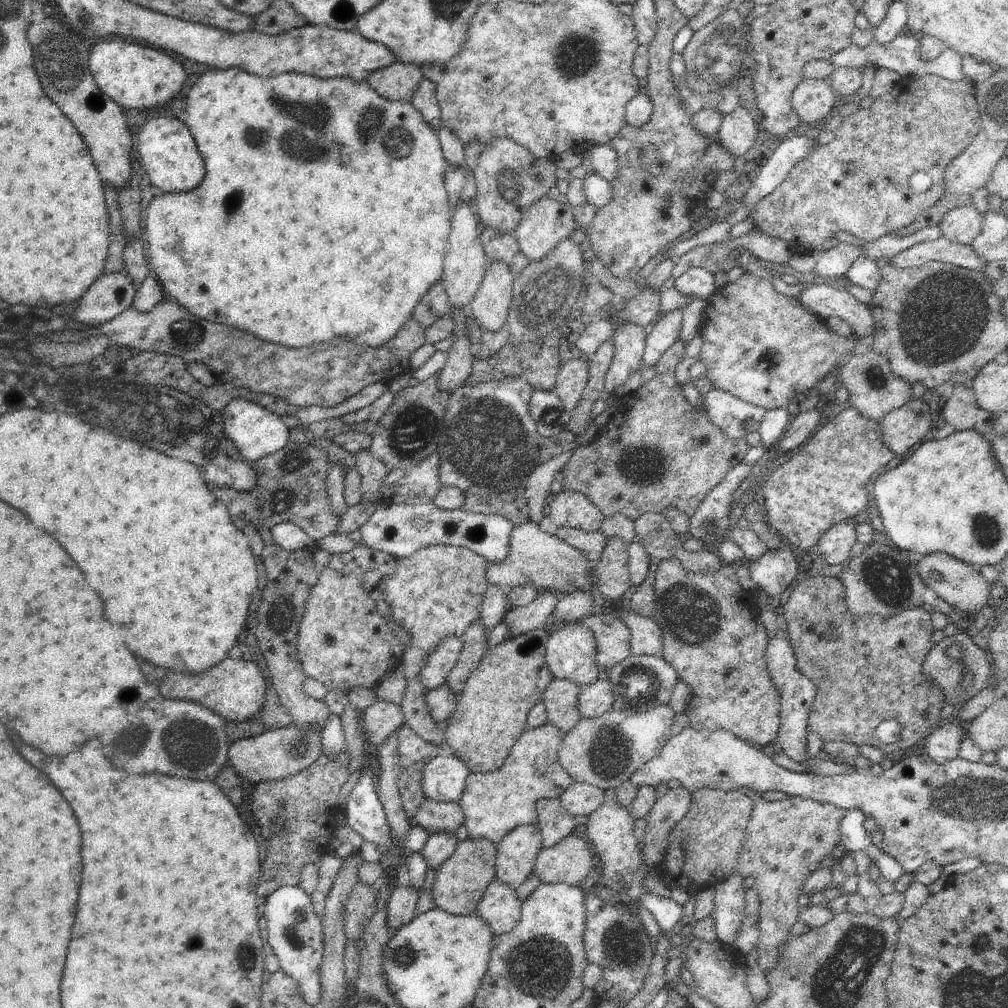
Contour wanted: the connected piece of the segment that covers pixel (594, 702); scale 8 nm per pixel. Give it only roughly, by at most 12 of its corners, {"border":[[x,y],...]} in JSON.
{"border":[[604,674],[583,689],[579,713],[602,716],[615,703],[613,686]]}

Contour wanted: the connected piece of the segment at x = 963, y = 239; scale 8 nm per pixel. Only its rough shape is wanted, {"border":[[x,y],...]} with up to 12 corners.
{"border":[[973,204],[948,212],[942,237],[971,246],[984,219]]}

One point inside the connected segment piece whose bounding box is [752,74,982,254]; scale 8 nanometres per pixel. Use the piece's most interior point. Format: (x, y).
(885, 166)

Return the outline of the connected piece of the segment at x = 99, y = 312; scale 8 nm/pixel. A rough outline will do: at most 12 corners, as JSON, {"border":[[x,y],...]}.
{"border":[[126,270],[102,274],[71,319],[91,327],[131,307]]}

